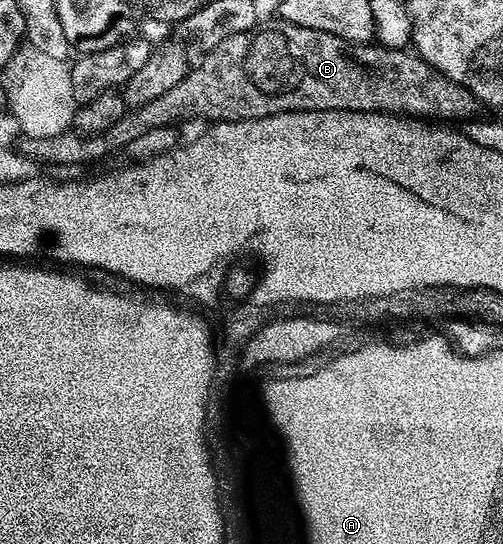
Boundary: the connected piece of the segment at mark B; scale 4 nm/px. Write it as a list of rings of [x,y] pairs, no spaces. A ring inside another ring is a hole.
[[[273,20],[269,26],[257,24],[252,30],[246,32],[238,32],[238,36],[226,36],[226,40],[222,40],[218,45],[211,47],[207,51],[208,54],[196,67],[194,65],[187,71],[184,79],[170,92],[160,96],[150,103],[142,104],[136,109],[129,109],[122,117],[105,130],[102,134],[89,134],[81,136],[76,132],[67,132],[58,136],[50,136],[49,138],[29,138],[25,137],[22,144],[19,143],[18,149],[20,153],[25,154],[27,158],[40,162],[53,162],[56,166],[76,166],[79,162],[96,162],[99,158],[104,158],[107,154],[112,154],[115,150],[123,151],[125,146],[130,144],[132,140],[142,136],[144,132],[151,129],[166,128],[167,126],[175,127],[179,118],[184,118],[189,114],[192,118],[208,118],[209,123],[214,122],[241,122],[242,120],[250,120],[251,118],[268,118],[271,114],[281,114],[282,112],[314,112],[315,110],[353,110],[354,112],[374,112],[375,114],[394,114],[397,116],[407,116],[412,120],[444,120],[440,118],[449,118],[449,123],[464,124],[469,120],[475,119],[481,113],[482,104],[471,94],[466,88],[462,88],[458,84],[454,84],[444,74],[440,74],[433,69],[428,62],[423,62],[415,53],[409,52],[407,49],[390,50],[387,46],[379,44],[361,44],[359,42],[347,42],[338,36],[330,36],[330,32],[318,32],[314,28],[298,28],[298,24],[290,24],[289,22],[281,22]]]

